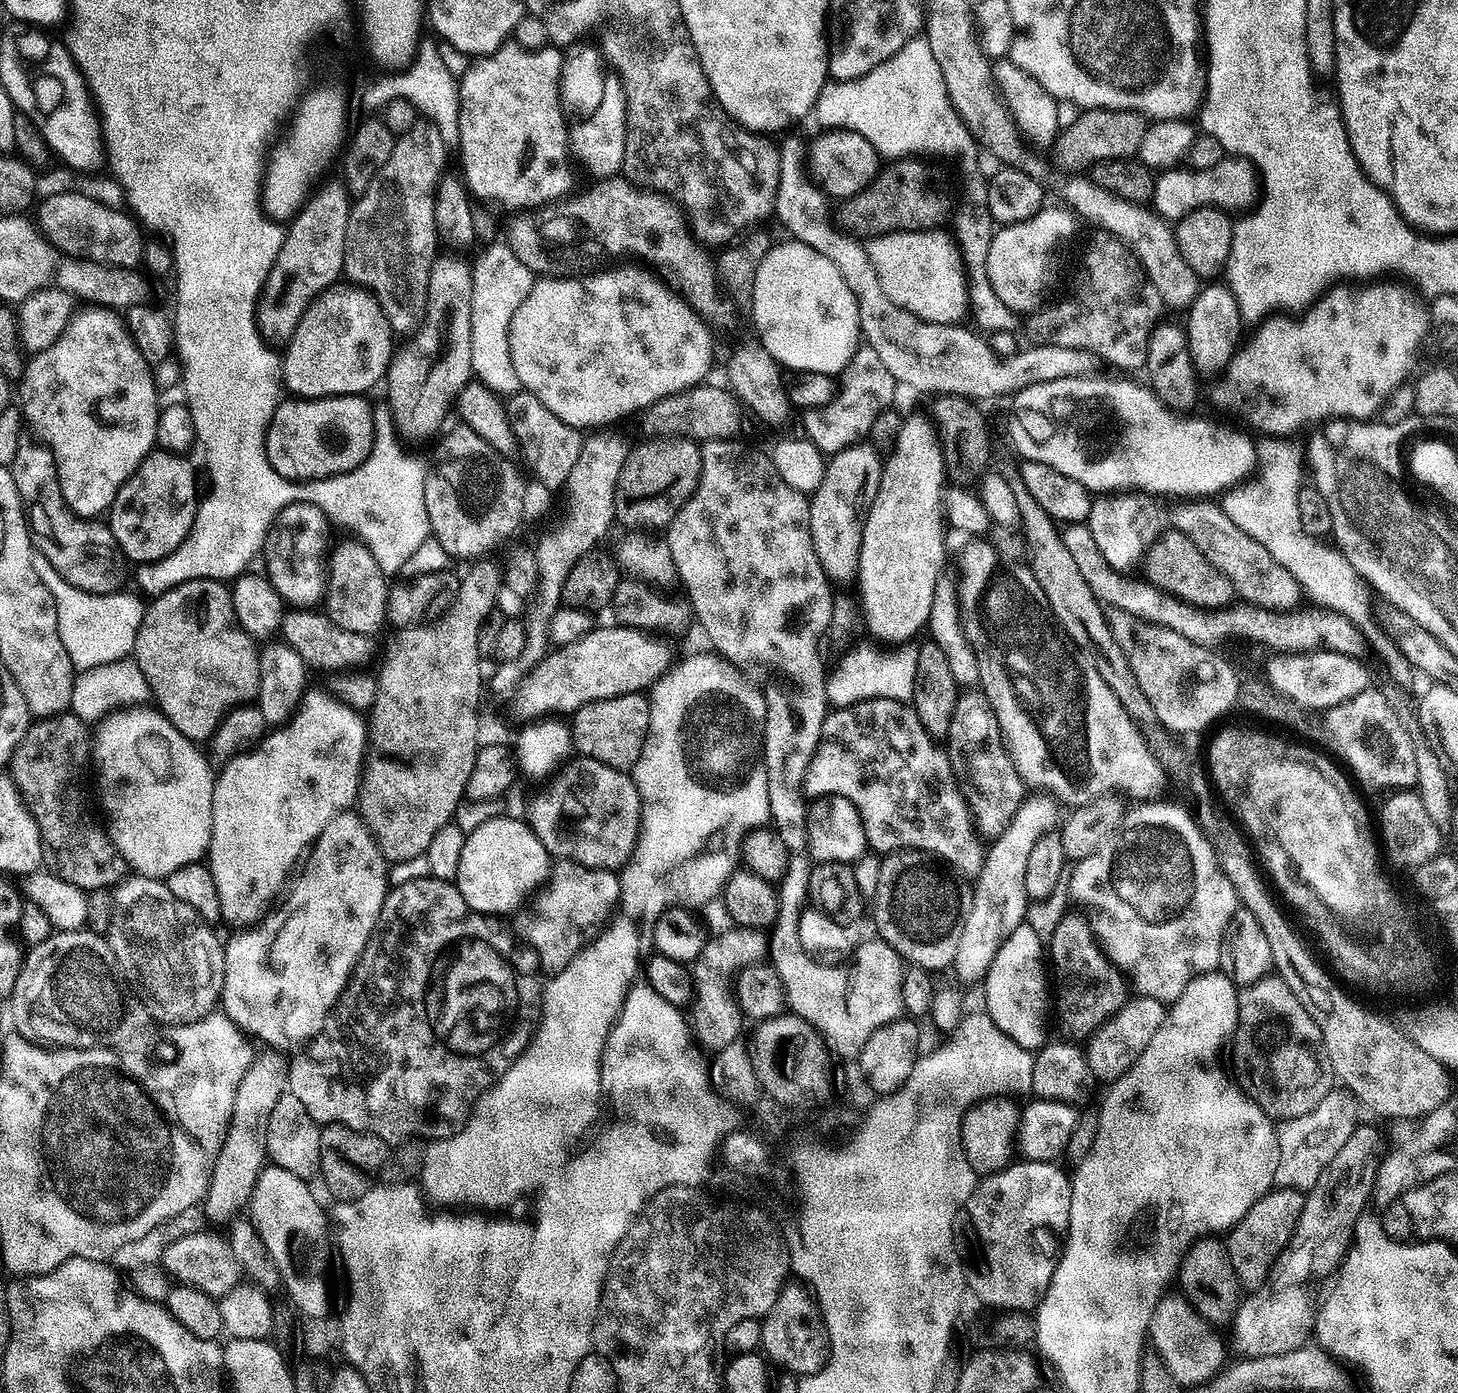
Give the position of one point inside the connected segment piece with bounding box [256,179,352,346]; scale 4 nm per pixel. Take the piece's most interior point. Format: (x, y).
(312, 257)

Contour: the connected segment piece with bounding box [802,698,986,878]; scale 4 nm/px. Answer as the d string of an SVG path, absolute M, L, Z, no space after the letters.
M874 698L853 704L851 708L836 708L824 718L820 745L814 750L806 770L804 795L808 798L841 796L850 801L862 818L864 836L871 851L887 854L913 848L925 854L937 852L950 867L975 878L984 865L986 848L972 826L947 751L936 744L939 743L929 735L922 722L918 722L918 714L905 701Z

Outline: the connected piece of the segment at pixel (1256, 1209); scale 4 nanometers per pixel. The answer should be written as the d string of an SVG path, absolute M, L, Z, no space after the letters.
M1273 1187L1236 1223L1236 1227L1227 1233L1226 1243L1234 1274L1245 1289L1261 1288L1268 1281L1268 1275L1276 1265L1276 1260L1296 1233L1296 1223L1302 1214L1305 1193L1298 1188Z

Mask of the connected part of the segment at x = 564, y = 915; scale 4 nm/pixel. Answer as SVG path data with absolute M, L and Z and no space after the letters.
M560 860L551 865L547 879L523 906L511 917L512 928L524 944L529 944L540 959L540 968L547 974L555 974L580 953L581 948L602 931L620 903L620 878L615 871L606 868L587 868L572 860Z

